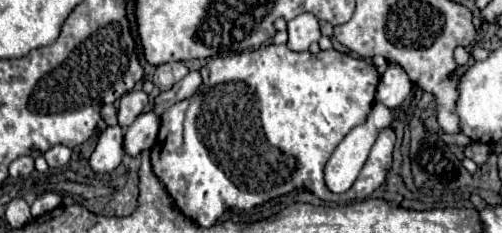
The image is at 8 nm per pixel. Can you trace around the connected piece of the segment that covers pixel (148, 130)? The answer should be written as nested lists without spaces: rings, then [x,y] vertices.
[[[151,109],[151,111],[145,111],[141,113],[135,123],[131,127],[127,127],[125,131],[125,151],[129,155],[137,155],[145,149],[151,149],[155,139],[157,139],[157,133],[159,133],[159,115]]]

